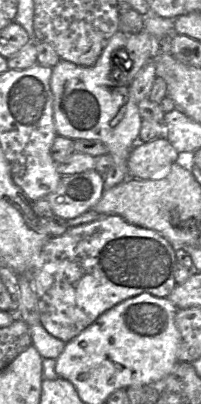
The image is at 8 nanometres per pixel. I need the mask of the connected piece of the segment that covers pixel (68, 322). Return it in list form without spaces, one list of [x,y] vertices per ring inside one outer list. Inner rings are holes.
[[[107,215],[90,223],[71,227],[60,236],[50,237],[30,273],[41,325],[50,335],[67,343],[104,312],[128,298],[142,293],[168,297],[176,286],[175,251],[156,231],[130,224],[118,215]]]

